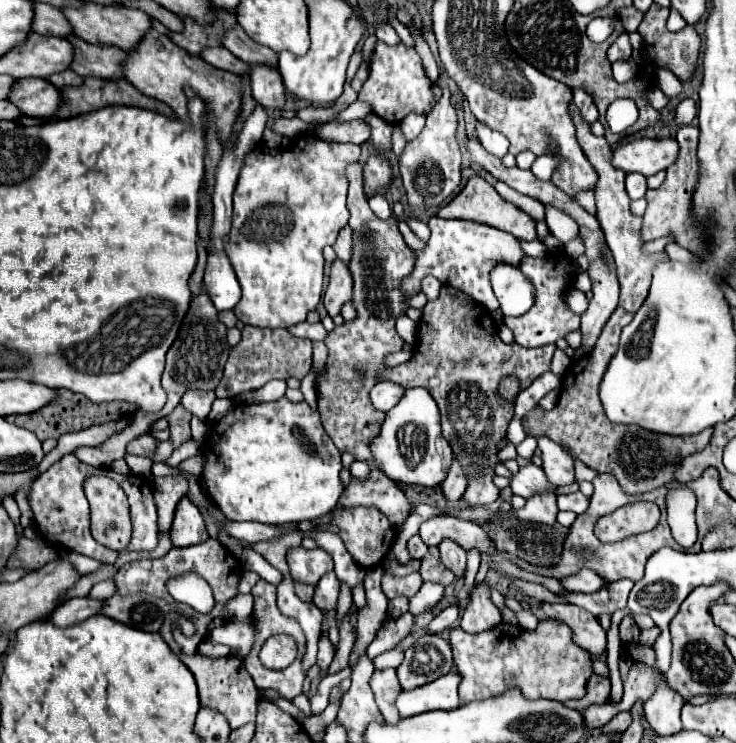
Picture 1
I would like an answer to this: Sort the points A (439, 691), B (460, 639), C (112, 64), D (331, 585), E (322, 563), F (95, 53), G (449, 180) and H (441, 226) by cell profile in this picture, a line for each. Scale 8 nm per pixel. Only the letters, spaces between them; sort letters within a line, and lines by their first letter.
A
B
C F
D
E
G
H

